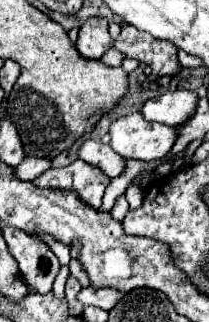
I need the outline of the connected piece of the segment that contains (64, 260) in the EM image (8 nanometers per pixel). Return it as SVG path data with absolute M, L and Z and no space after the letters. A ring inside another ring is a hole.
M38 236L41 240L43 240L46 244L49 245L51 250L53 250L53 253L57 256L59 259L59 262L62 266L68 265L71 260L70 255L70 248L69 246L66 246L64 244L61 244L60 242L57 242L53 237L51 236Z

